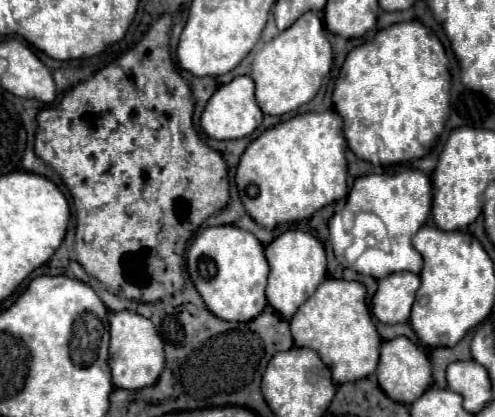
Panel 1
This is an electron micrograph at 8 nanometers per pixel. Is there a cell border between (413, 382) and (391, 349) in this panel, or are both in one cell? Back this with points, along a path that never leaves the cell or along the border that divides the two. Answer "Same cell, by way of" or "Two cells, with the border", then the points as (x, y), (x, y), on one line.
Same cell, by way of (410, 384), (405, 373), (400, 368), (393, 358)

